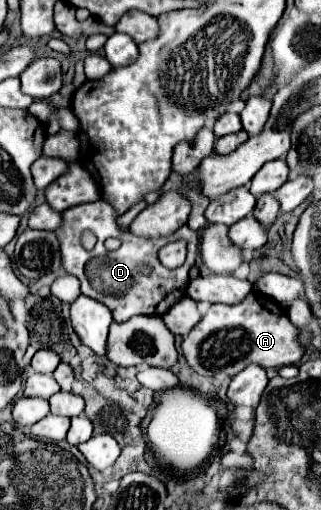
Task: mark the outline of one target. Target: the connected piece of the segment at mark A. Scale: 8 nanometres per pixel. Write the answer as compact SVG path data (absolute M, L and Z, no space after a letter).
M253 291L237 305L211 305L207 315L185 337L181 349L195 373L213 375L215 371L225 371L229 377L237 375L247 365L279 369L285 365L297 365L303 357L303 349L297 343L297 327L289 321L287 311L259 291Z

